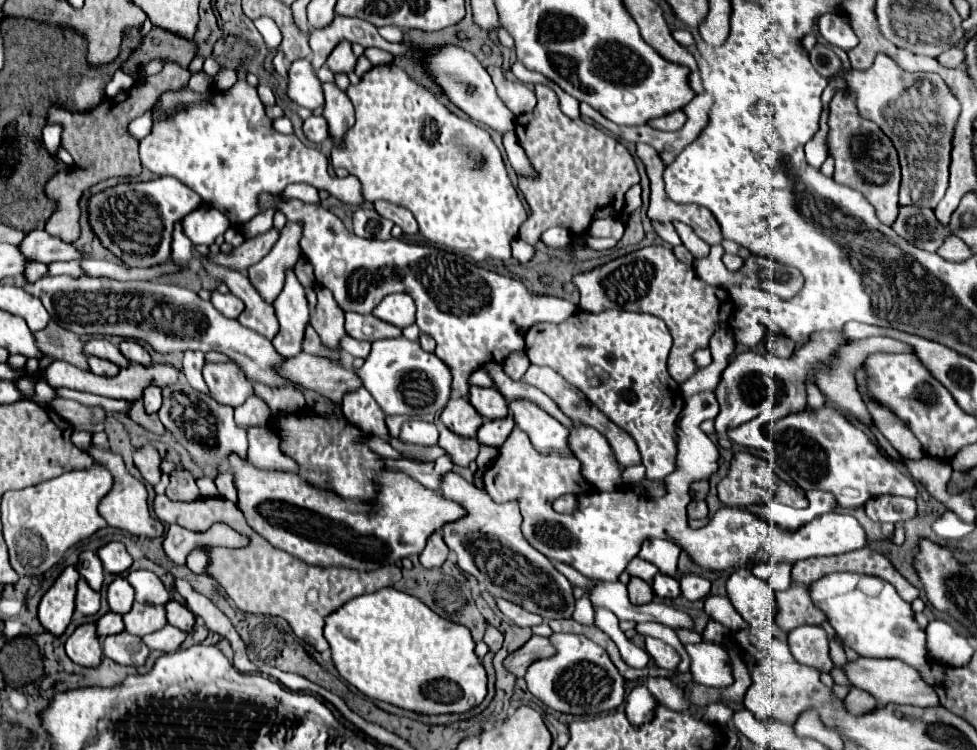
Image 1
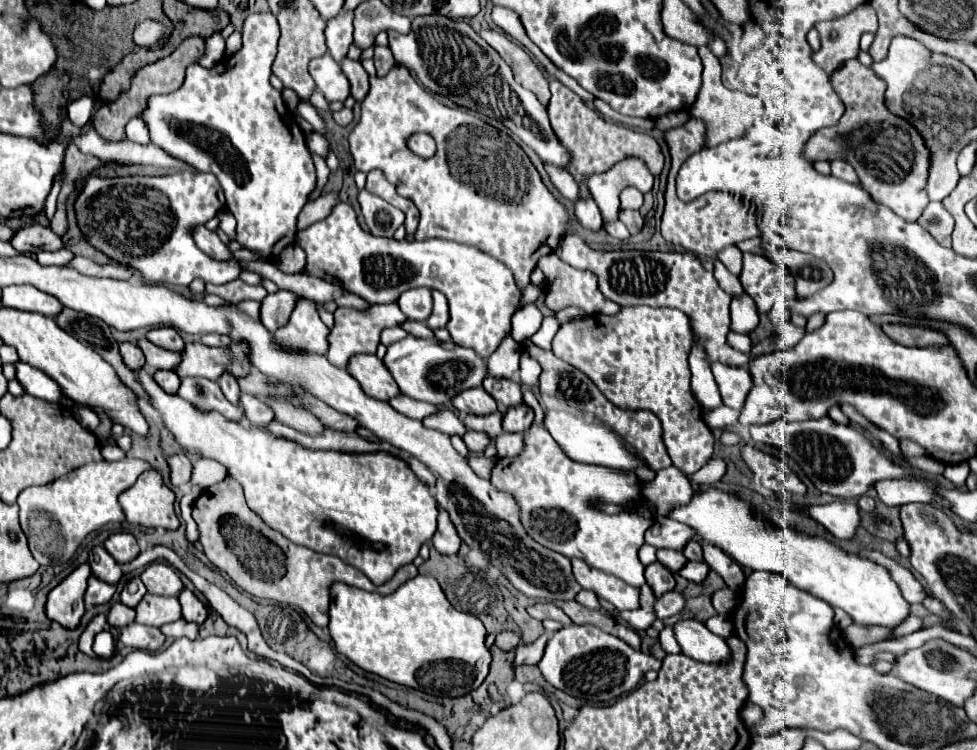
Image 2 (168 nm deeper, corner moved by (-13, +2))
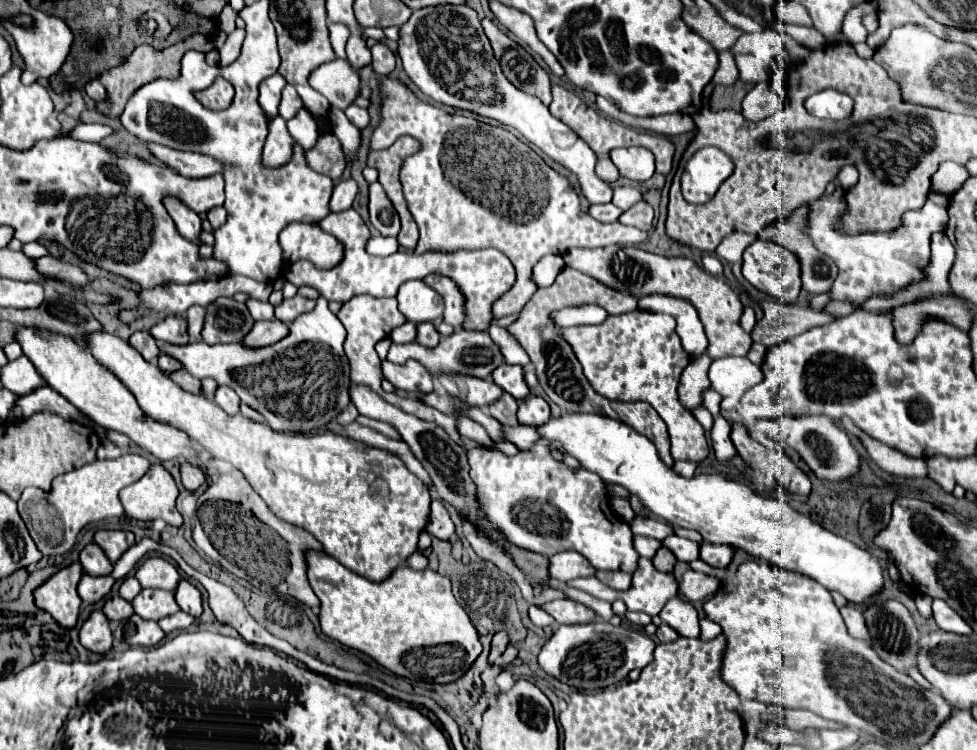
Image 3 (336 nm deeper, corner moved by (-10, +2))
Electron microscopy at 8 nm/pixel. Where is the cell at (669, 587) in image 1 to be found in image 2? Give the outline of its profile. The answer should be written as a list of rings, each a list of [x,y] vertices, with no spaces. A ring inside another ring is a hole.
[[[687,562],[677,574],[689,582],[695,582],[695,584],[701,584],[705,580],[709,572],[709,566],[705,562]]]

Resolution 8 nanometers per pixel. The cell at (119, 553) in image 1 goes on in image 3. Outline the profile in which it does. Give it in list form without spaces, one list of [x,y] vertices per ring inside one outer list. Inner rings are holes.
[[[98,530],[94,534],[94,540],[114,564],[134,544],[134,534],[124,530]]]

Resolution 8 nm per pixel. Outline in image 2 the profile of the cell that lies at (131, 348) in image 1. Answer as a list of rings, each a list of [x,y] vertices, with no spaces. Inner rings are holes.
[[[155,328],[147,332],[147,340],[153,342],[159,348],[171,350],[171,352],[181,352],[183,350],[183,340],[173,328]]]

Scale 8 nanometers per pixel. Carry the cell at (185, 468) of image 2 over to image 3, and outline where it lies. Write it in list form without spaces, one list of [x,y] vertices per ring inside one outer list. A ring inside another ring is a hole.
[[[184,462],[184,464],[180,466],[180,472],[182,472],[182,484],[184,484],[186,490],[190,490],[190,492],[198,490],[198,488],[206,482],[206,474],[204,474],[204,470],[202,470],[200,466],[194,466],[194,464]]]

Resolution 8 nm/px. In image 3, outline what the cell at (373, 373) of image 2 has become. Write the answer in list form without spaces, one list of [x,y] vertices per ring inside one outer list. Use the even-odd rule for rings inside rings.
[[[388,360],[382,362],[382,376],[388,378],[394,388],[402,388],[408,392],[432,392],[434,388],[434,376],[430,370],[420,364],[418,360],[408,360],[406,364],[390,364]]]

